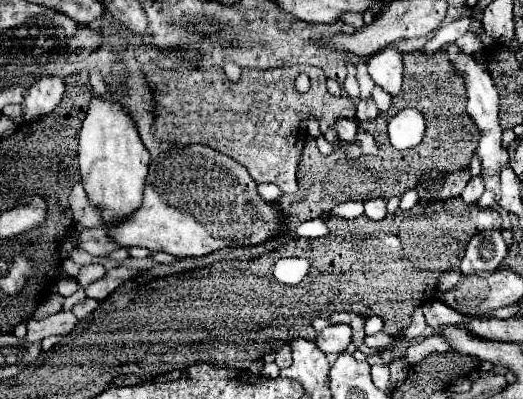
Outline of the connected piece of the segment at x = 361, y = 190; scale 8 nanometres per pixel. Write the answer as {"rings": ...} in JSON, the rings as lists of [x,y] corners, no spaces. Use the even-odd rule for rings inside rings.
{"rings":[[[430,64],[432,68],[424,74],[414,74],[410,78],[404,78],[402,90],[392,96],[392,108],[388,112],[380,112],[376,120],[372,122],[360,122],[360,128],[374,138],[378,138],[378,154],[376,156],[360,156],[358,160],[350,160],[342,146],[334,144],[334,152],[324,156],[314,138],[306,138],[306,146],[302,152],[302,160],[298,164],[298,184],[300,190],[296,196],[280,196],[274,200],[276,210],[280,210],[280,216],[284,220],[286,232],[272,238],[258,246],[248,248],[222,248],[212,254],[190,258],[192,266],[208,266],[208,262],[252,262],[246,260],[246,256],[268,254],[268,250],[274,250],[278,246],[288,246],[288,242],[296,242],[294,228],[300,224],[300,218],[318,217],[318,214],[329,213],[330,210],[347,200],[368,200],[368,198],[392,198],[406,192],[406,188],[412,188],[418,178],[430,170],[462,170],[468,168],[476,150],[476,142],[480,138],[476,122],[466,112],[466,96],[462,88],[462,78],[454,70],[436,70],[436,64]],[[404,108],[416,108],[424,114],[426,120],[426,134],[424,140],[414,150],[396,150],[388,142],[386,134],[386,122],[396,112]]]}

